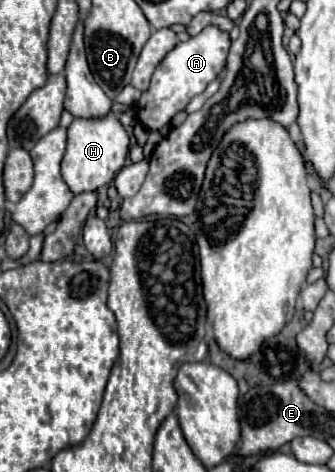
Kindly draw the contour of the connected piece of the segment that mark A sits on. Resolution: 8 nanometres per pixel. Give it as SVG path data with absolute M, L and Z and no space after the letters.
M208 25L198 35L190 37L184 43L178 43L176 49L172 49L172 53L168 53L164 61L160 61L156 73L152 75L150 87L134 105L138 121L150 131L162 131L162 127L166 127L178 111L186 109L192 97L200 95L206 85L218 77L218 73L226 65L230 45L230 33L218 29L216 25Z

